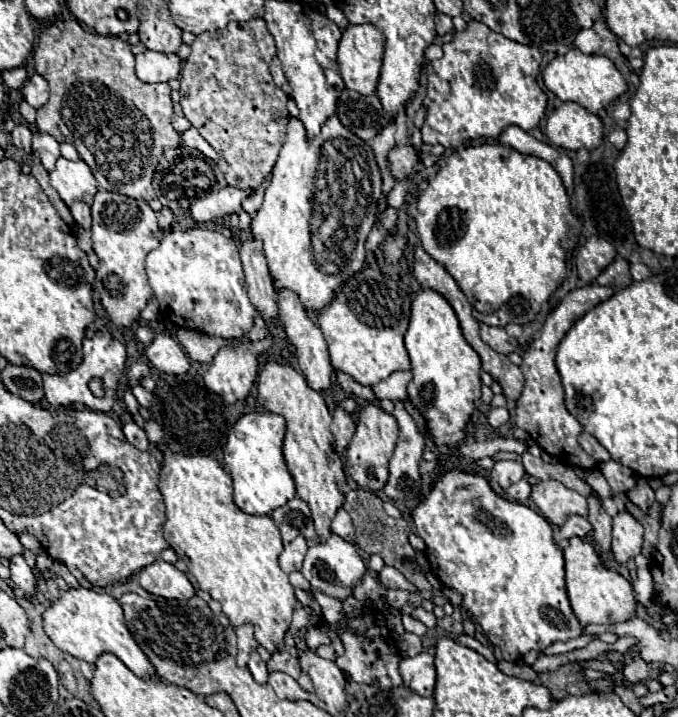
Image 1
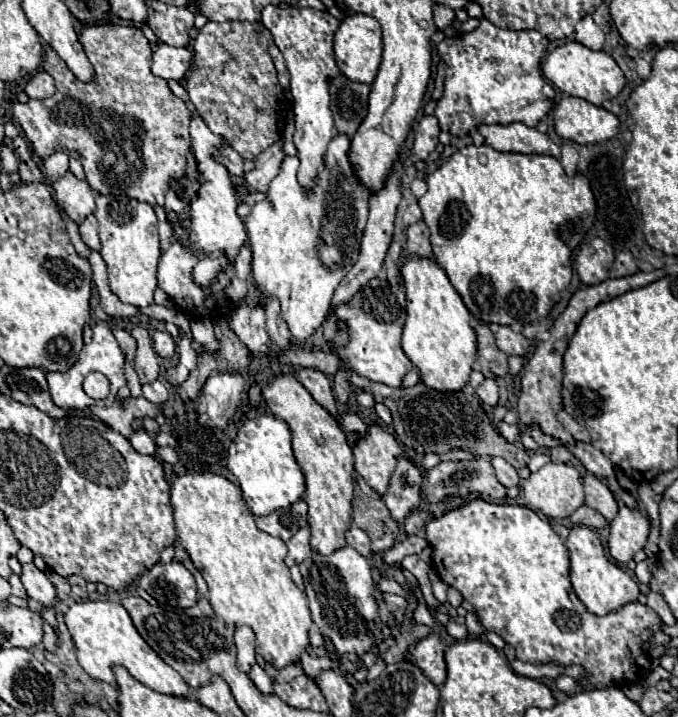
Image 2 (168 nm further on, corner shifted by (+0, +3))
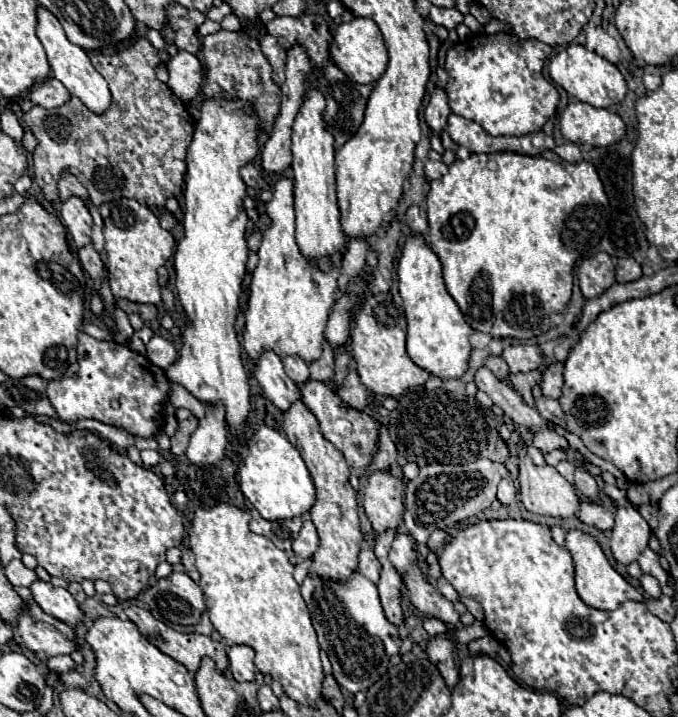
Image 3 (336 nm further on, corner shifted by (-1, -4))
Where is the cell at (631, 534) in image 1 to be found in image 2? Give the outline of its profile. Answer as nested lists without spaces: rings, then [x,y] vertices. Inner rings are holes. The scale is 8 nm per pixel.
[[[620,502],[620,510],[610,524],[608,550],[618,562],[630,562],[632,556],[644,548],[648,538],[650,522],[636,508],[628,508]]]

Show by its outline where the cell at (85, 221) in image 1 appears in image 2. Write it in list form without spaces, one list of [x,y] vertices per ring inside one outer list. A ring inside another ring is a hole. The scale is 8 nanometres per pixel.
[[[94,214],[86,216],[80,222],[80,236],[82,240],[92,248],[92,250],[100,250],[100,240],[98,240],[98,220],[94,218]]]

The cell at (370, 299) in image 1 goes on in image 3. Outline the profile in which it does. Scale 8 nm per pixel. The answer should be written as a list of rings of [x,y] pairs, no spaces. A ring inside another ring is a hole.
[[[381,295],[381,307],[373,297],[369,297],[359,309],[351,331],[351,353],[355,359],[355,369],[369,391],[385,397],[399,397],[405,391],[423,385],[431,377],[431,373],[409,359],[405,351],[405,329],[407,323],[403,309],[393,303],[391,295]]]

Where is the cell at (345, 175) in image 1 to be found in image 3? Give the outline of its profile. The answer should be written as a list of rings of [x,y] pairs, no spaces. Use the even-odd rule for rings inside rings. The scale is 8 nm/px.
[[[289,179],[277,181],[273,189],[273,199],[267,203],[267,215],[271,217],[271,227],[263,231],[263,243],[259,247],[259,265],[253,271],[251,281],[251,295],[249,295],[249,307],[245,311],[245,333],[243,333],[243,347],[251,361],[257,361],[263,351],[275,351],[279,357],[285,355],[297,355],[303,361],[311,363],[321,357],[321,345],[323,345],[323,331],[329,319],[329,311],[335,303],[335,291],[337,291],[337,279],[341,275],[341,263],[333,265],[329,271],[321,271],[315,265],[311,265],[299,251],[295,237],[295,211],[293,211],[293,189]]]

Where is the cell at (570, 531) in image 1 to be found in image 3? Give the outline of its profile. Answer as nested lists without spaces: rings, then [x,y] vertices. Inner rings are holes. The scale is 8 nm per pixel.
[[[583,503],[579,511],[579,519],[587,525],[593,525],[601,531],[613,529],[613,513],[601,503]]]

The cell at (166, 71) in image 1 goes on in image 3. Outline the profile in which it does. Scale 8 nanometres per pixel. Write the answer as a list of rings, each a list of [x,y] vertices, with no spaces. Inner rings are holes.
[[[179,51],[167,63],[167,71],[169,71],[169,89],[183,103],[197,97],[197,93],[201,91],[203,81],[205,81],[205,67],[197,55]],[[197,85],[199,85],[199,91],[197,91]]]

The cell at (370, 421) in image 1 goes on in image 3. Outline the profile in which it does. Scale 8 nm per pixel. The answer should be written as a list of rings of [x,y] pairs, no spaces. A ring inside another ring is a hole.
[[[377,471],[369,477],[369,483],[365,487],[365,497],[363,497],[363,507],[365,513],[373,525],[373,531],[381,535],[387,529],[397,529],[397,525],[403,519],[403,483],[391,475],[389,471]]]

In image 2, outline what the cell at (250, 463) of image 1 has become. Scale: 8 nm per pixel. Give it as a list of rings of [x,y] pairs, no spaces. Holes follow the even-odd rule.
[[[258,416],[238,428],[228,452],[228,470],[238,478],[242,500],[254,516],[266,516],[278,508],[288,508],[304,494],[304,476],[290,446],[290,428],[282,418]]]

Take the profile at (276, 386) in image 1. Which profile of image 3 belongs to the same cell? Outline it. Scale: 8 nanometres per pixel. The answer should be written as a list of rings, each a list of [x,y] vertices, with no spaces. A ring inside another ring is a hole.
[[[297,401],[295,405],[291,405],[287,413],[283,413],[283,431],[289,443],[301,453],[317,489],[317,501],[313,509],[309,511],[309,517],[317,527],[321,543],[319,543],[319,549],[311,557],[313,565],[311,565],[309,575],[331,579],[331,581],[347,581],[357,571],[359,549],[363,543],[363,533],[361,533],[359,517],[357,517],[357,493],[349,485],[347,461],[335,449],[335,445],[321,435],[319,421],[303,405],[303,401]]]

